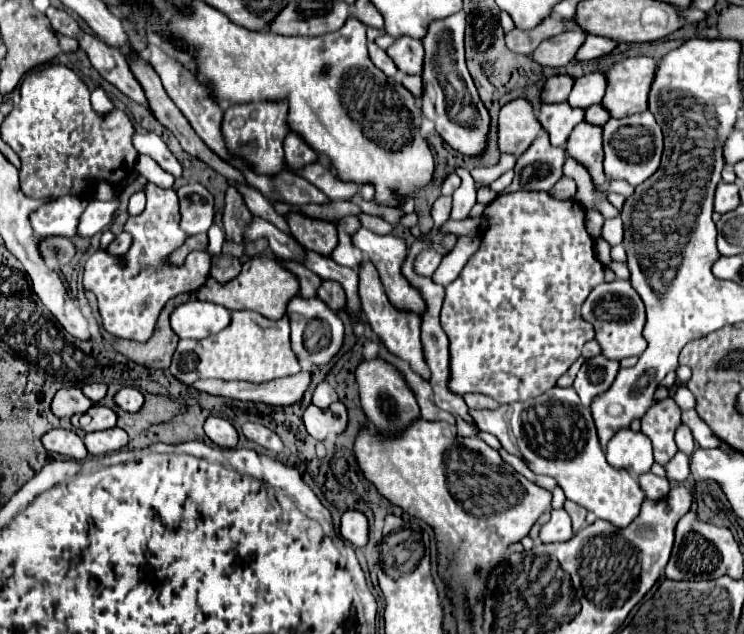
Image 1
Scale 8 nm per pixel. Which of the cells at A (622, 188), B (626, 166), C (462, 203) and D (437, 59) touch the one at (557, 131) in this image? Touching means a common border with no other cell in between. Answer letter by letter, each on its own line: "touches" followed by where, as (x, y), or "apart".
A: apart
B: apart
C: apart
D: apart

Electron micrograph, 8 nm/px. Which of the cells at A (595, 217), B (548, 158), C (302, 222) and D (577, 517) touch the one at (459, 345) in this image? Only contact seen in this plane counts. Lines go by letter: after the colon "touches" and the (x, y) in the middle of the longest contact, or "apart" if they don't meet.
A: touches (586, 225)
B: touches (528, 190)
C: apart
D: apart

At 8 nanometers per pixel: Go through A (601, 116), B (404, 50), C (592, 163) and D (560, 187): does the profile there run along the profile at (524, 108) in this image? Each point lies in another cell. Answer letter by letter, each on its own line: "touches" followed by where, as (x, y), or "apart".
A: apart
B: apart
C: apart
D: apart

